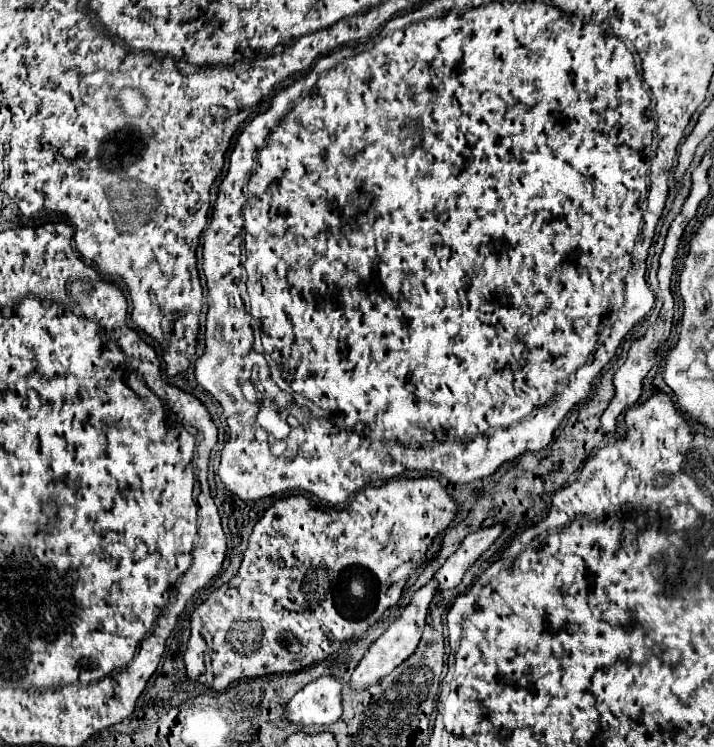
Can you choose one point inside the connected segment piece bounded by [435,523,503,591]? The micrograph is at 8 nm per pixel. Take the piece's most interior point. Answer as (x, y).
(449, 576)

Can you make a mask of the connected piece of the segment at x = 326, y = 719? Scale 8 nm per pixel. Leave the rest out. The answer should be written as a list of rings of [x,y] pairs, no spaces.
[[[319,677],[305,685],[287,705],[283,721],[309,727],[331,725],[341,717],[341,681],[337,677]]]

